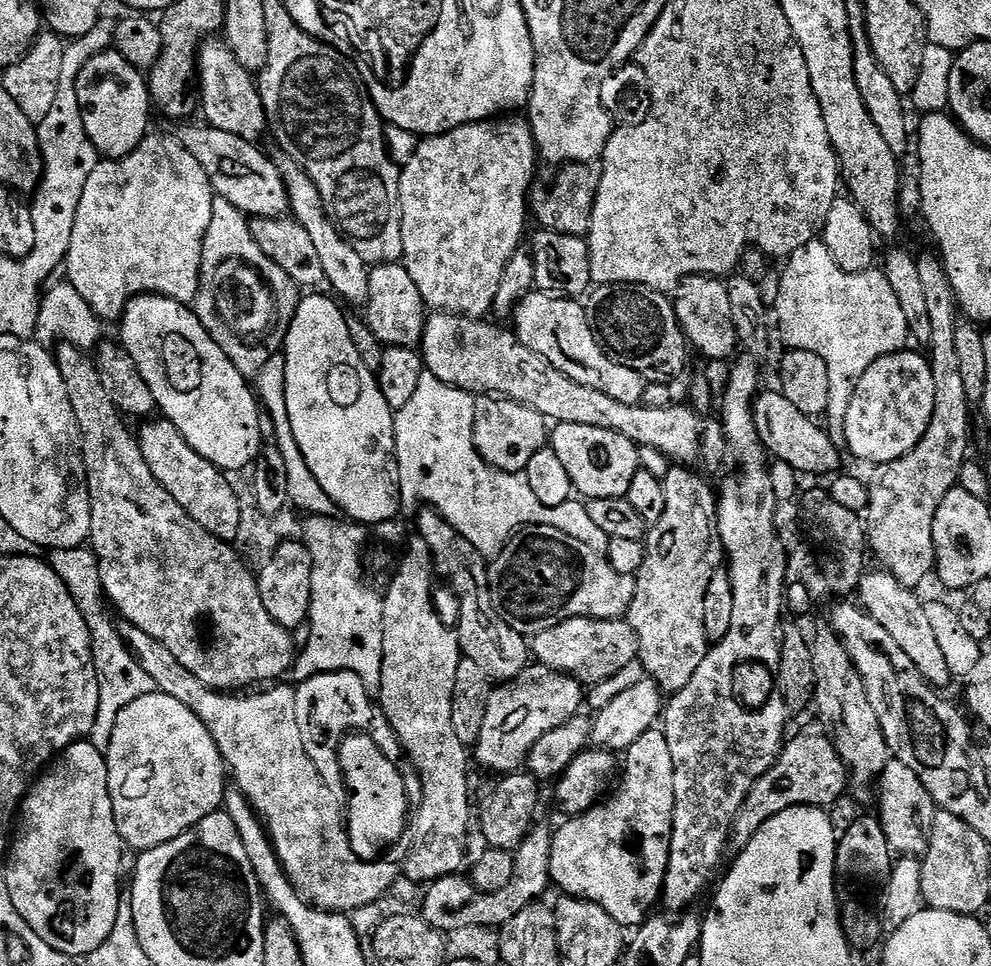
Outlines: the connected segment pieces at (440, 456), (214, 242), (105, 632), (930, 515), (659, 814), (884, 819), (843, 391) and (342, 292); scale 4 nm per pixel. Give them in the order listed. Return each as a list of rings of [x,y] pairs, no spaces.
[[[425,370],[422,378],[418,378],[418,390],[406,406],[396,413],[396,457],[400,471],[400,503],[405,513],[415,513],[421,506],[435,508],[441,516],[486,558],[497,556],[504,549],[504,543],[527,524],[545,524],[554,526],[574,538],[578,542],[586,542],[586,546],[600,550],[607,545],[609,536],[601,527],[592,521],[587,507],[579,499],[567,500],[562,506],[542,506],[538,498],[534,498],[534,490],[530,490],[530,482],[523,472],[503,472],[501,468],[492,468],[478,454],[474,446],[474,410],[477,397],[471,392],[463,392],[442,378],[434,378],[434,374]]]
[[[215,195],[214,210],[211,211],[210,227],[206,238],[203,240],[202,262],[206,270],[213,270],[222,266],[226,261],[239,260],[253,268],[259,277],[271,282],[274,290],[278,292],[280,302],[280,316],[282,320],[293,320],[297,307],[301,302],[302,294],[294,288],[294,278],[286,273],[282,266],[278,266],[273,259],[268,259],[262,254],[258,242],[254,241],[249,219],[240,212],[236,206],[226,201],[226,198]]]
[[[91,547],[54,548],[47,553],[48,565],[66,582],[66,590],[78,602],[78,610],[82,610],[82,618],[86,618],[86,626],[92,635],[92,657],[100,683],[100,697],[98,698],[98,718],[94,722],[94,730],[90,743],[94,747],[107,749],[110,738],[114,734],[114,722],[118,722],[118,714],[130,706],[138,698],[157,691],[154,678],[146,674],[140,661],[132,655],[129,647],[124,642],[121,629],[116,629],[114,621],[108,617],[109,605],[106,603],[102,574],[100,573],[100,560]]]
[[[935,251],[919,253],[916,256],[918,274],[922,277],[927,308],[930,313],[930,344],[927,357],[932,363],[934,374],[934,414],[930,418],[930,426],[924,437],[902,458],[894,462],[875,465],[871,469],[872,477],[867,477],[868,510],[866,513],[867,547],[871,555],[881,560],[883,567],[898,578],[900,584],[915,589],[928,575],[933,575],[936,567],[936,547],[934,546],[934,518],[938,514],[938,506],[950,490],[957,487],[960,471],[965,460],[969,459],[968,431],[972,428],[972,416],[968,413],[970,401],[966,398],[966,389],[962,383],[958,353],[954,343],[954,330],[958,323],[958,305],[956,295],[950,286],[950,278],[944,269],[944,262]]]
[[[659,727],[651,728],[628,747],[622,760],[622,774],[623,770],[624,777],[619,777],[620,789],[616,793],[601,799],[588,812],[565,819],[565,824],[555,829],[550,850],[550,874],[552,884],[560,887],[563,895],[594,902],[602,906],[602,910],[606,910],[621,928],[636,930],[649,918],[661,899],[672,841],[676,767],[670,755],[670,742],[666,742]]]
[[[892,758],[889,759],[884,773],[880,776],[879,788],[880,810],[878,810],[878,817],[892,852],[900,856],[923,857],[928,850],[928,839],[932,833],[938,809],[934,798],[930,798],[926,786],[922,786],[922,778],[918,778],[918,774],[914,774],[914,770],[910,766]]]
[[[813,242],[802,246],[798,250],[794,250],[794,254],[787,257],[784,273],[780,276],[780,289],[776,292],[776,304],[774,300],[774,320],[780,323],[780,336],[784,339],[784,348],[791,350],[810,350],[817,352],[822,358],[822,362],[826,362],[826,370],[830,370],[830,402],[828,403],[828,411],[826,413],[827,427],[833,437],[840,438],[844,434],[844,423],[846,422],[846,412],[850,410],[850,398],[854,398],[854,390],[858,386],[858,378],[862,378],[862,374],[866,374],[866,370],[870,370],[870,366],[874,366],[874,362],[878,362],[878,358],[882,358],[891,352],[901,351],[905,347],[904,343],[909,343],[908,323],[906,322],[906,314],[902,314],[902,306],[898,306],[898,298],[894,294],[894,290],[890,290],[890,282],[886,282],[883,271],[869,270],[866,272],[847,272],[838,267],[834,262],[834,258],[830,254],[830,250],[823,242]]]
[[[283,154],[277,155],[275,161],[288,191],[288,206],[291,215],[300,223],[302,230],[310,234],[314,246],[318,249],[318,258],[322,262],[327,287],[332,287],[331,291],[345,305],[367,305],[370,294],[370,282],[368,281],[370,266],[362,258],[358,258],[358,250],[354,250],[354,246],[350,246],[350,242],[345,240],[344,235],[337,230],[335,222],[328,216],[326,206],[322,202],[322,194],[318,192],[318,186],[314,184],[310,174],[306,174],[304,167],[297,160],[292,160]]]

